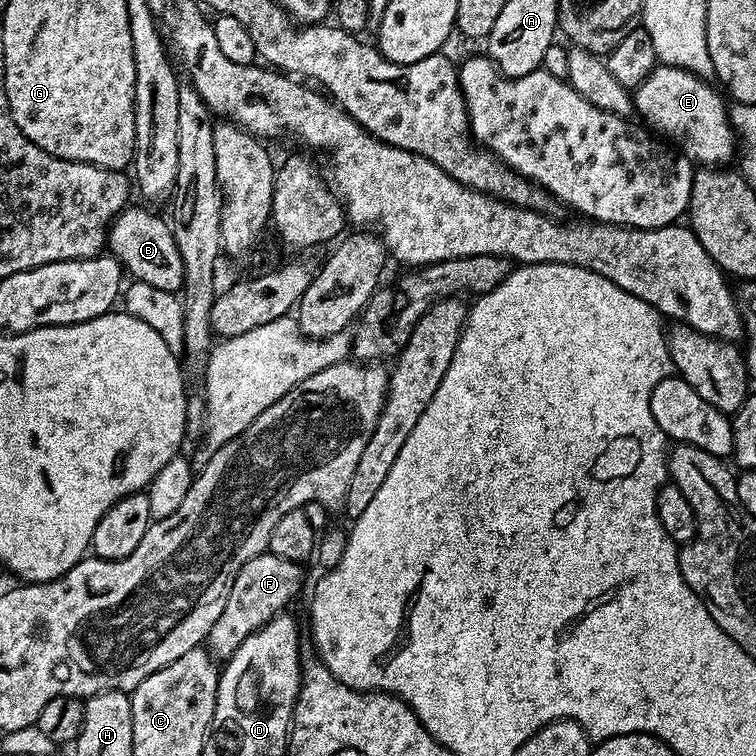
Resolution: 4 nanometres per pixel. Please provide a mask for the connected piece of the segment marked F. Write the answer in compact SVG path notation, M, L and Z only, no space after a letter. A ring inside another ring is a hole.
M270 551L250 558L250 562L246 562L242 570L238 570L234 586L230 586L226 606L222 614L218 614L218 622L214 622L208 635L206 644L213 657L232 656L238 646L242 646L242 642L250 638L250 634L266 626L266 622L270 622L275 616L281 615L287 609L284 607L299 594L300 587L304 584L302 569L300 564L290 562L286 558L278 558Z

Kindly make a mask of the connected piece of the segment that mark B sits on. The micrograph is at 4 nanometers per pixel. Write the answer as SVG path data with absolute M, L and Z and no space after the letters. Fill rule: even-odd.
M132 207L117 212L108 225L107 251L120 261L132 280L141 280L157 290L179 293L184 287L184 267L182 254L178 254L178 242L174 242L171 223L144 208Z

